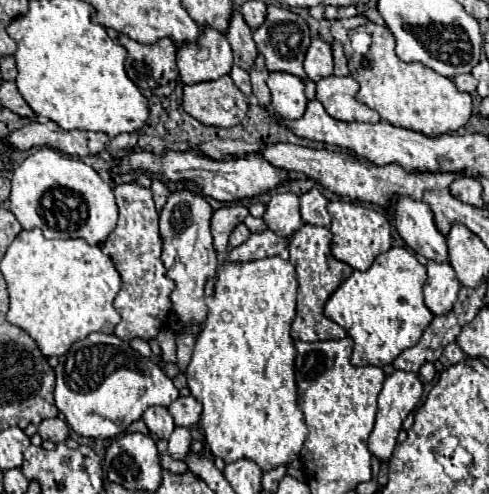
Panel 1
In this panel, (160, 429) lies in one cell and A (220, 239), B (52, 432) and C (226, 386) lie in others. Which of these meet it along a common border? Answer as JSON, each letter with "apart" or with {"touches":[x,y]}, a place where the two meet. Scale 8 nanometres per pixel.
{"A":"apart","B":"apart","C":"apart"}

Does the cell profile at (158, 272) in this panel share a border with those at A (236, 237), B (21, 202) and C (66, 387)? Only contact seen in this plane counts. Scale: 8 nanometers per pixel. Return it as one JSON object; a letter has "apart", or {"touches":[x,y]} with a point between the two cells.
{"A":"apart","B":{"touches":[117,217]},"C":{"touches":[120,338]}}

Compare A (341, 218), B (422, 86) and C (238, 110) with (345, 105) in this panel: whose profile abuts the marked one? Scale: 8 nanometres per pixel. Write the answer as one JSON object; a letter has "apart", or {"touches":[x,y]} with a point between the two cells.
{"A":"apart","B":{"touches":[361,101]},"C":"apart"}

